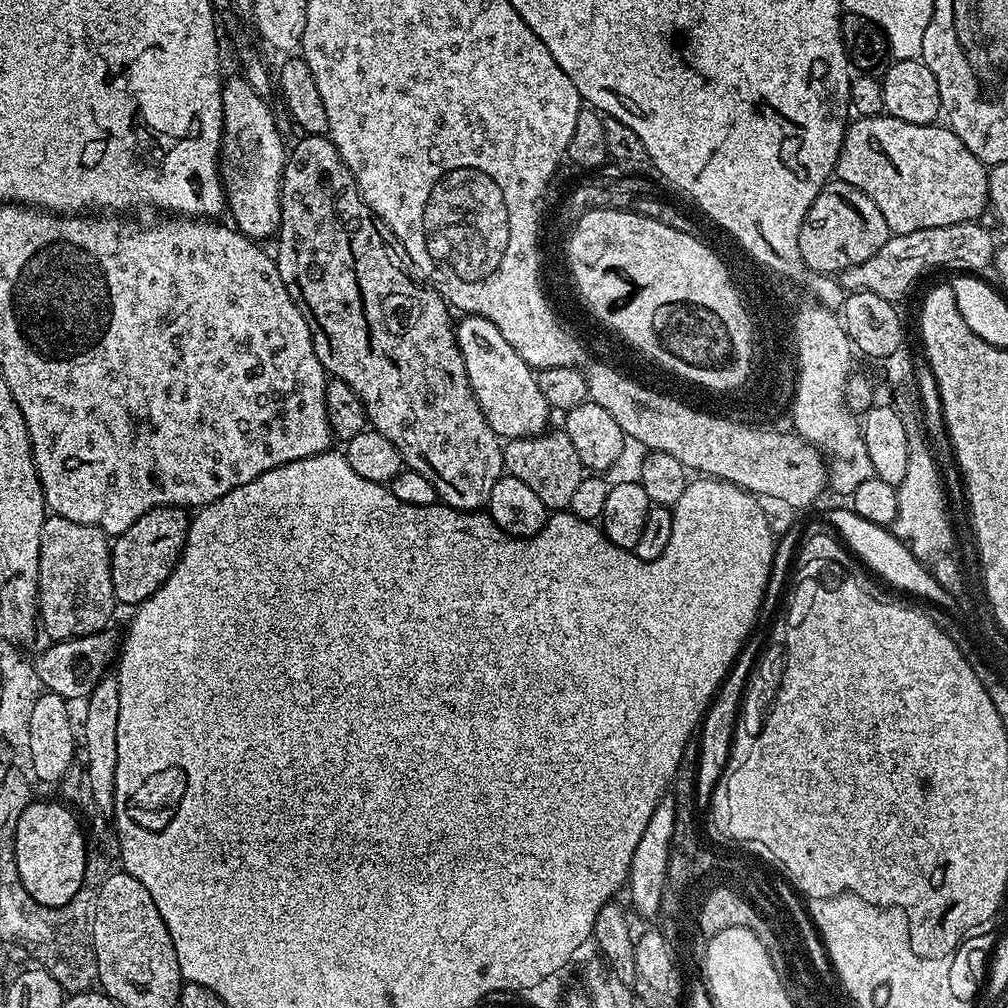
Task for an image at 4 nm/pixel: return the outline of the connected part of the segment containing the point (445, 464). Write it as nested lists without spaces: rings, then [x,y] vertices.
[[[340,198],[340,206],[346,206],[346,210],[350,210],[348,214],[354,216],[352,242],[354,252],[358,254],[360,286],[366,302],[374,346],[372,358],[368,360],[368,364],[364,364],[366,372],[346,374],[346,378],[340,380],[346,382],[346,386],[350,386],[354,394],[358,394],[368,415],[368,424],[375,432],[394,442],[405,465],[422,474],[422,478],[427,478],[443,503],[461,510],[483,509],[490,498],[490,490],[494,490],[494,482],[505,475],[504,449],[501,437],[496,435],[490,422],[486,422],[472,393],[470,378],[466,374],[466,362],[462,362],[462,354],[456,341],[450,305],[435,286],[411,267],[402,276],[398,272],[398,266],[390,262],[390,258],[386,258],[386,250],[390,248],[386,248],[376,234],[376,228],[388,228],[386,222],[380,220],[378,226],[377,218],[366,218],[366,206],[362,206],[358,198]]]

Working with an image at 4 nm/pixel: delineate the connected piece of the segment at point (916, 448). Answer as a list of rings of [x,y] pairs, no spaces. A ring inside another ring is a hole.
[[[903,344],[884,359],[883,366],[890,390],[890,403],[902,426],[905,427],[907,454],[905,477],[897,485],[896,497],[898,510],[890,525],[890,530],[910,550],[915,557],[925,562],[947,555],[956,539],[947,511],[944,485],[940,469],[932,455],[931,445],[924,434],[924,414],[921,410],[921,398],[915,384],[916,358],[913,358],[909,345]]]

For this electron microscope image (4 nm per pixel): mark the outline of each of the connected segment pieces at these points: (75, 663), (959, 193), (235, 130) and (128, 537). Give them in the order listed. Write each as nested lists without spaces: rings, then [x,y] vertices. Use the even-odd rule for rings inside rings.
[[[104,629],[92,635],[79,636],[77,639],[53,641],[42,653],[31,659],[31,665],[42,686],[49,692],[58,694],[69,702],[85,701],[93,692],[94,686],[103,680],[111,669],[111,662],[115,661],[118,652],[118,642],[110,636],[111,631]],[[110,666],[110,668],[109,668]]]
[[[881,114],[878,116],[861,116],[849,123],[844,131],[842,150],[836,159],[835,175],[850,186],[854,186],[878,210],[882,210],[882,218],[886,218],[889,233],[901,236],[923,228],[941,228],[951,224],[966,224],[981,219],[988,203],[989,169],[954,134],[952,129],[939,123],[911,124],[898,118]]]
[[[236,74],[233,80],[225,79],[223,81],[224,89],[222,90],[222,142],[220,143],[220,181],[224,183],[224,199],[226,201],[227,215],[232,215],[231,223],[236,231],[244,236],[249,236],[251,240],[257,242],[267,241],[280,230],[280,184],[284,181],[284,161],[286,159],[286,144],[284,148],[284,140],[280,137],[280,128],[276,125],[276,116],[272,113],[272,104],[267,100],[263,100],[254,92],[247,84],[243,76]]]
[[[155,508],[142,514],[134,526],[111,541],[112,585],[121,605],[138,606],[146,602],[146,598],[150,598],[150,594],[154,594],[166,578],[170,578],[188,537],[189,519],[189,513],[183,508]]]

